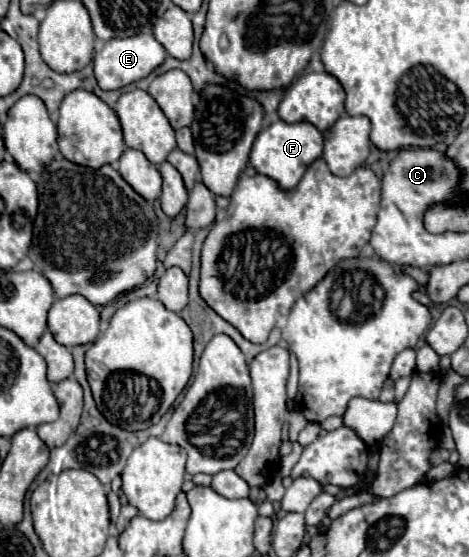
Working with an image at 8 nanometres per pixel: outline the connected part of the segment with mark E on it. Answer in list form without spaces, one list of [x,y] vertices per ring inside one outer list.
[[[141,33],[139,37],[125,37],[125,39],[111,39],[105,43],[105,47],[95,55],[95,79],[103,91],[121,89],[129,83],[135,83],[143,77],[147,77],[153,69],[157,69],[163,59],[167,57],[167,51],[151,33]]]

